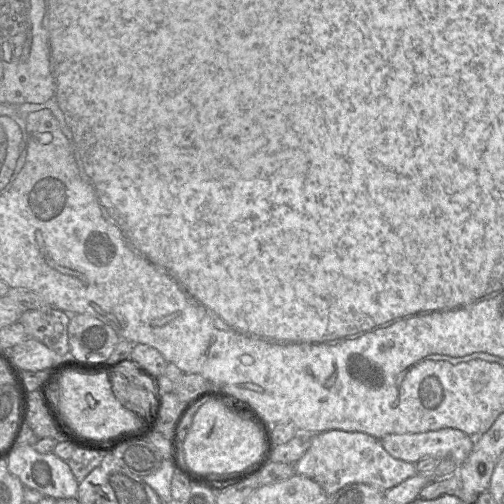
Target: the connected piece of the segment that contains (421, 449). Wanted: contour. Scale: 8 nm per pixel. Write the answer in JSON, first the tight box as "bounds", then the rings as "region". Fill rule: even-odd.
{"bounds":[380,428,474,465],"region":[[[455,428],[409,434],[389,434],[380,439],[394,458],[416,463],[424,457],[452,458],[457,465],[469,456],[474,438]]]}

